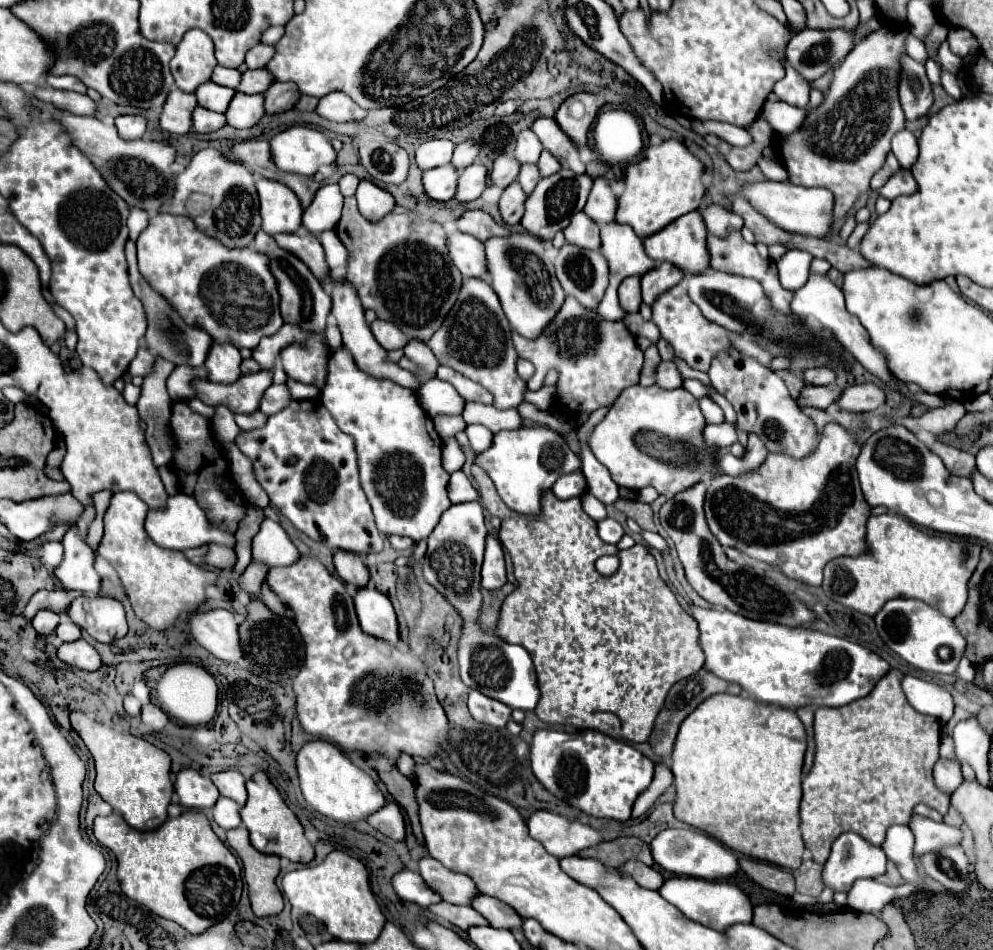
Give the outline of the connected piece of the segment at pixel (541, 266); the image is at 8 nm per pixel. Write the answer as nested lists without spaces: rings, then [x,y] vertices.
[[[512,234],[510,238],[490,238],[484,242],[490,286],[500,298],[502,310],[514,332],[526,338],[538,338],[564,304],[564,290],[554,274],[554,264],[546,256],[542,240],[530,234]]]

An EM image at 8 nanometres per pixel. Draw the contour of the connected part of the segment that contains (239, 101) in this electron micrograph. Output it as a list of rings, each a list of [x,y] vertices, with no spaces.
[[[236,94],[234,100],[230,102],[228,110],[226,110],[226,122],[232,128],[252,128],[262,116],[264,116],[264,108],[262,108],[264,100],[262,94]]]

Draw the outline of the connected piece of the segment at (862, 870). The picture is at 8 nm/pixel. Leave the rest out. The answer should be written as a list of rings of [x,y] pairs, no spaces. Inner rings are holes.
[[[856,832],[838,836],[824,864],[822,880],[832,890],[848,892],[860,878],[878,878],[886,870],[886,856],[880,846],[872,846]]]

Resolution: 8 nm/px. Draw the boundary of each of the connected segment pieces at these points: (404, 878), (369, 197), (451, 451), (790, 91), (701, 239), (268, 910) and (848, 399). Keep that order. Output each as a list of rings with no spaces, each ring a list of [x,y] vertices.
[[[402,870],[392,878],[394,890],[402,900],[414,902],[422,908],[428,908],[430,904],[438,904],[442,902],[442,898],[438,894],[432,892],[432,888],[426,886],[426,882],[422,880],[422,876],[418,872],[410,872],[410,870]]]
[[[362,180],[356,190],[356,200],[358,200],[358,210],[362,216],[368,220],[380,220],[394,208],[394,198],[380,186],[376,186],[370,180]]]
[[[446,438],[442,442],[442,468],[452,474],[456,470],[462,470],[462,464],[464,464],[464,452],[458,446],[456,438]]]
[[[784,62],[784,66],[786,66],[786,76],[782,80],[778,80],[778,84],[774,84],[774,94],[778,96],[778,100],[782,100],[790,106],[806,108],[810,84],[798,72],[794,72],[794,68],[790,68],[786,62]]]
[[[698,210],[688,212],[686,216],[680,216],[672,224],[668,224],[662,232],[648,236],[644,240],[646,254],[656,262],[670,262],[676,264],[676,268],[682,268],[684,276],[702,274],[710,268],[710,256],[706,252],[706,226],[702,220],[702,214]]]
[[[244,826],[228,830],[228,844],[242,860],[244,880],[248,884],[254,914],[260,918],[280,914],[284,908],[282,894],[276,886],[276,876],[280,872],[280,858],[274,854],[268,856],[254,850],[248,840],[248,830]]]
[[[874,384],[850,386],[834,402],[834,406],[844,412],[870,412],[876,410],[880,404],[884,404],[884,392]]]

